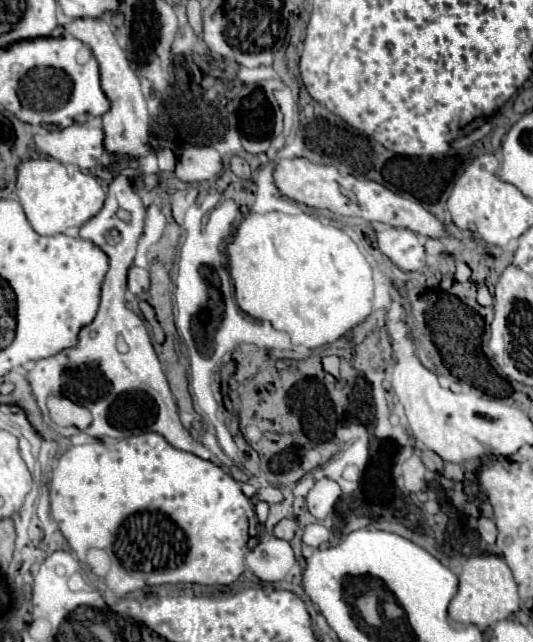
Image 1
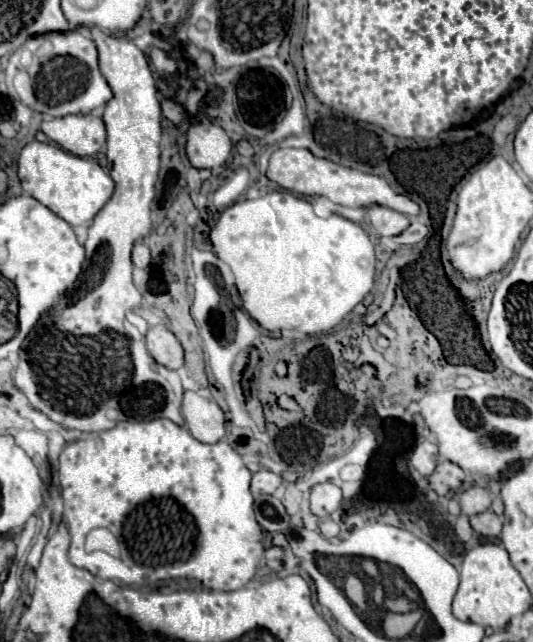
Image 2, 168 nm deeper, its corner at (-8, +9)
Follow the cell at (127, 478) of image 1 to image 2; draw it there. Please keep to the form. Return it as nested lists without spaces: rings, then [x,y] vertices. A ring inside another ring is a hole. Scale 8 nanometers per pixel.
[[[158,417],[158,419],[146,419],[146,421],[134,421],[134,419],[124,419],[120,425],[116,425],[110,431],[102,431],[96,437],[80,439],[70,445],[60,455],[60,485],[62,485],[62,499],[64,499],[64,519],[68,523],[68,531],[72,535],[72,545],[70,545],[70,559],[74,561],[76,567],[84,567],[90,573],[102,573],[100,579],[122,579],[126,585],[146,585],[158,579],[172,579],[172,577],[188,577],[188,579],[198,579],[202,581],[208,589],[214,591],[234,591],[244,587],[256,573],[262,557],[264,557],[264,529],[260,529],[256,517],[254,517],[254,497],[250,493],[250,479],[252,473],[246,469],[242,457],[226,443],[218,441],[214,445],[200,443],[190,435],[186,427],[178,427],[176,423]],[[94,527],[106,527],[110,529],[116,539],[122,543],[122,557],[114,559],[106,553],[86,553],[84,551],[84,541],[90,529]]]

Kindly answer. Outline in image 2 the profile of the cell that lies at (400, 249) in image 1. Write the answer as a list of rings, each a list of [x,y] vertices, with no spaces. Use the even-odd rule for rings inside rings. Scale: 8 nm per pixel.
[[[368,207],[368,217],[372,223],[372,229],[378,237],[396,237],[400,235],[404,229],[410,227],[410,221],[406,215],[388,209],[388,207]]]

